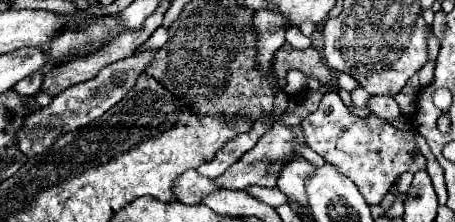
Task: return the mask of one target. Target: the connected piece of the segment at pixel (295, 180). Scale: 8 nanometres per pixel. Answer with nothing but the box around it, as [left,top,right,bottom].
[277,154,313,206]

